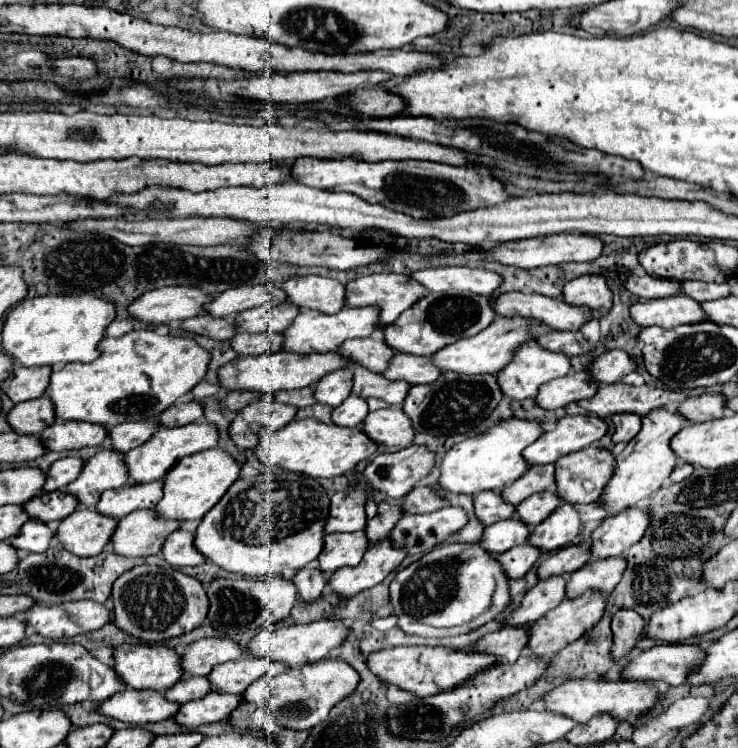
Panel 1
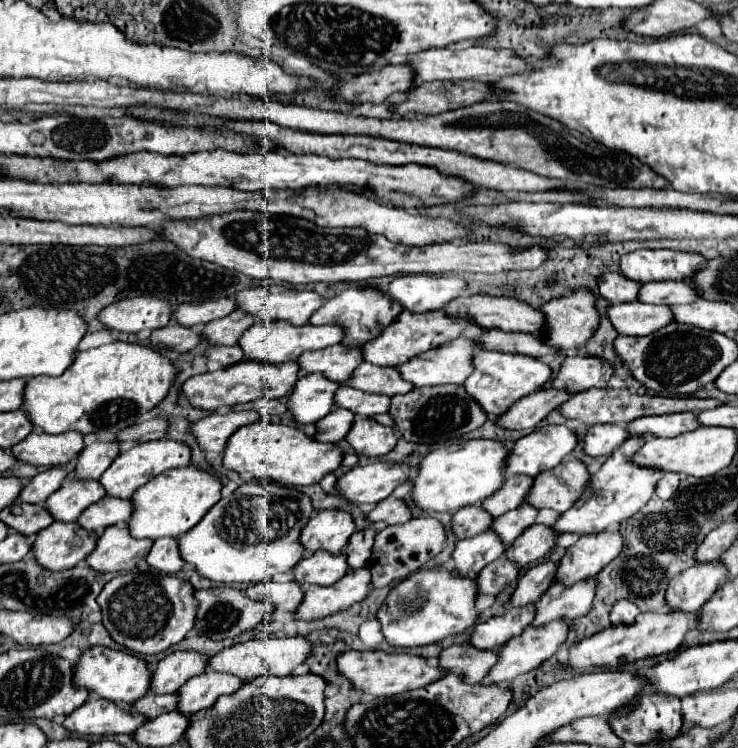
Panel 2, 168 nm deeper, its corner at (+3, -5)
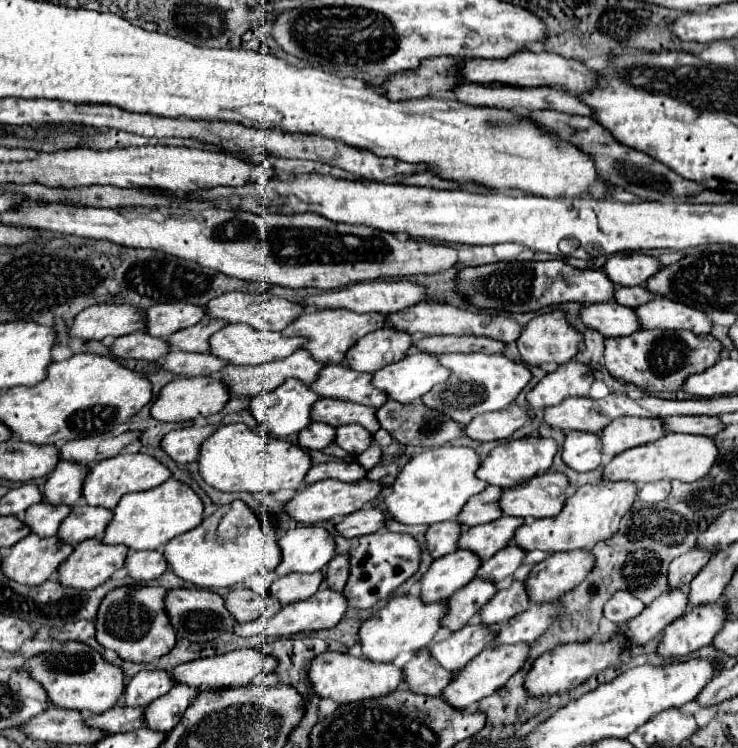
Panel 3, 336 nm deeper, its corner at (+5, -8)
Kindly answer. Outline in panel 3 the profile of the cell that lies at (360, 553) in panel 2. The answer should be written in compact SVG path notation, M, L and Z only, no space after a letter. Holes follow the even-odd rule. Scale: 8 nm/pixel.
M349 552L345 554L337 554L329 564L327 564L327 574L325 580L329 582L329 586L333 590L343 590L343 586L347 584L347 570L349 570Z

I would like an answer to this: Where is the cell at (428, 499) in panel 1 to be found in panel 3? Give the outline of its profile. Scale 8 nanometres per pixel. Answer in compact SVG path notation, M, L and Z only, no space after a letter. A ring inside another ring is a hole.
M365 506L359 512L345 516L337 524L339 534L343 534L345 538L373 534L373 532L379 532L381 528L385 528L385 514L379 508L371 508L371 506Z

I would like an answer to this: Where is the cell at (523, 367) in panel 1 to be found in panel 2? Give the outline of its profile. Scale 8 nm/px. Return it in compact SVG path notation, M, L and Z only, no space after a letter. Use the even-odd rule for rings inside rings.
M483 349L473 355L473 367L473 373L465 381L465 391L475 403L479 403L479 407L487 413L489 419L503 415L503 411L507 411L517 399L541 389L543 383L551 377L549 365L541 363L539 359Z

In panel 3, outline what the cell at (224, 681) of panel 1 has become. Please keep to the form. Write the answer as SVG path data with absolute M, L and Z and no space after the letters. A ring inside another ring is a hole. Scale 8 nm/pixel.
M173 686L165 696L157 698L145 708L145 726L161 732L171 732L173 726L183 718L187 706L201 694L191 686Z

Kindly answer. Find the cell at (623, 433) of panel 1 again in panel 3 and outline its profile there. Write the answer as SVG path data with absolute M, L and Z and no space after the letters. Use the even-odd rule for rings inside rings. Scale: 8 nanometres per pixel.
M567 432L563 444L563 460L577 472L595 470L603 464L603 454L599 454L599 434L589 432Z

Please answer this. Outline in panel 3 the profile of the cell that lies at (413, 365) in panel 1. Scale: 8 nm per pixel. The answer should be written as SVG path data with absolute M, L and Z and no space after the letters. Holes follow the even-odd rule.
M345 364L327 366L317 382L311 384L311 388L321 398L339 398L339 400L351 400L365 406L383 406L389 398L381 390L375 390L371 386L373 374L367 372L353 372Z

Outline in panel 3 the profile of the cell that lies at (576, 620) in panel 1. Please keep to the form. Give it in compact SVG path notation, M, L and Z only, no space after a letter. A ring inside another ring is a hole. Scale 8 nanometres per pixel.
M507 644L507 646L489 646L485 648L481 654L477 654L463 670L459 670L459 674L455 676L455 680L445 688L443 698L459 708L459 710L467 710L469 706L477 704L481 698L491 696L495 690L499 690L501 686L505 686L505 682L517 674L523 664L529 658L529 644Z

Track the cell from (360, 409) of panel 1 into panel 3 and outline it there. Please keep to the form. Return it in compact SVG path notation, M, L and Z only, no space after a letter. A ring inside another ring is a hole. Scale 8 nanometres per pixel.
M311 422L299 434L299 446L309 450L323 450L335 440L335 426L327 426L325 422Z

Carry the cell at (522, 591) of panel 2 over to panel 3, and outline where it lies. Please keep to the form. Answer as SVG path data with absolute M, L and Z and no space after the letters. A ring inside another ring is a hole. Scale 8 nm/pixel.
M513 582L509 590L499 590L481 610L481 622L497 626L529 608L529 594L523 582Z

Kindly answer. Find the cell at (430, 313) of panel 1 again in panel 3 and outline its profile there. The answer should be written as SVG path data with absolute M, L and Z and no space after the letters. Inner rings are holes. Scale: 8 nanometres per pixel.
M385 326L383 330L375 330L361 338L345 356L347 366L357 372L377 372L391 362L399 362L407 356L413 346L411 334L403 334L403 330L395 330L393 326Z

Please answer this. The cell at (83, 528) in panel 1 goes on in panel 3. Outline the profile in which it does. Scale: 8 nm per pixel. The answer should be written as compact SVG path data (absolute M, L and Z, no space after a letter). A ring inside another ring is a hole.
M29 534L11 546L11 552L3 558L1 570L15 582L39 586L59 570L71 550L73 546L59 542L57 536L35 538L35 534Z

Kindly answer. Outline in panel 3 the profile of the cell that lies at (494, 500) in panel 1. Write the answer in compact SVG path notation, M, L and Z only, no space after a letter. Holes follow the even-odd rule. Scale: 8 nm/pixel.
M457 520L451 522L437 522L427 530L427 550L433 558L451 554L457 550L457 540L463 526Z

